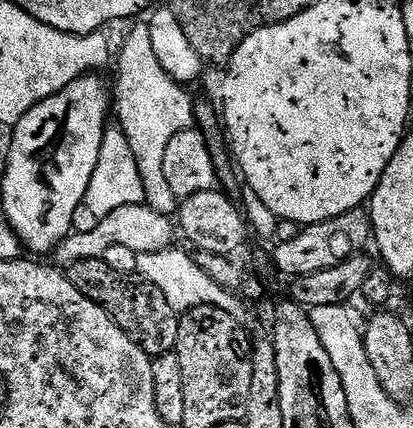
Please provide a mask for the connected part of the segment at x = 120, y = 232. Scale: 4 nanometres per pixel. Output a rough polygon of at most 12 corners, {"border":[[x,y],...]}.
{"border":[[145,203],[101,216],[58,244],[62,265],[100,259],[112,245],[169,251],[176,223]]}

